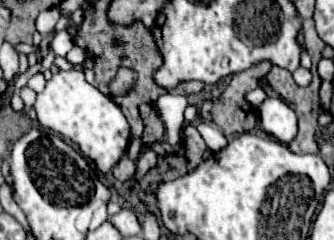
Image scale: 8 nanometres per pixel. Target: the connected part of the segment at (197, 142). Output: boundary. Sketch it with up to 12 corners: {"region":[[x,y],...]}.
{"region":[[183,130],[189,170],[203,160],[205,140],[197,130]]}

